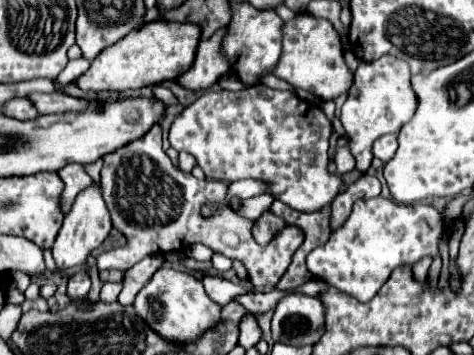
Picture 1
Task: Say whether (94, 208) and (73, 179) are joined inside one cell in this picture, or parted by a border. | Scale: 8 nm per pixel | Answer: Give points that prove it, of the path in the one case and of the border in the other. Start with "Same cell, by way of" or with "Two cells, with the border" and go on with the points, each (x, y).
Two cells, with the border (65, 217), (72, 209), (78, 194), (89, 188), (93, 183)

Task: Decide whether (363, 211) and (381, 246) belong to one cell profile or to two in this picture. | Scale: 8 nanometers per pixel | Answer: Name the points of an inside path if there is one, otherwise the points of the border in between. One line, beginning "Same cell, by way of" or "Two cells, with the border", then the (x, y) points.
Same cell, by way of (369, 229)

